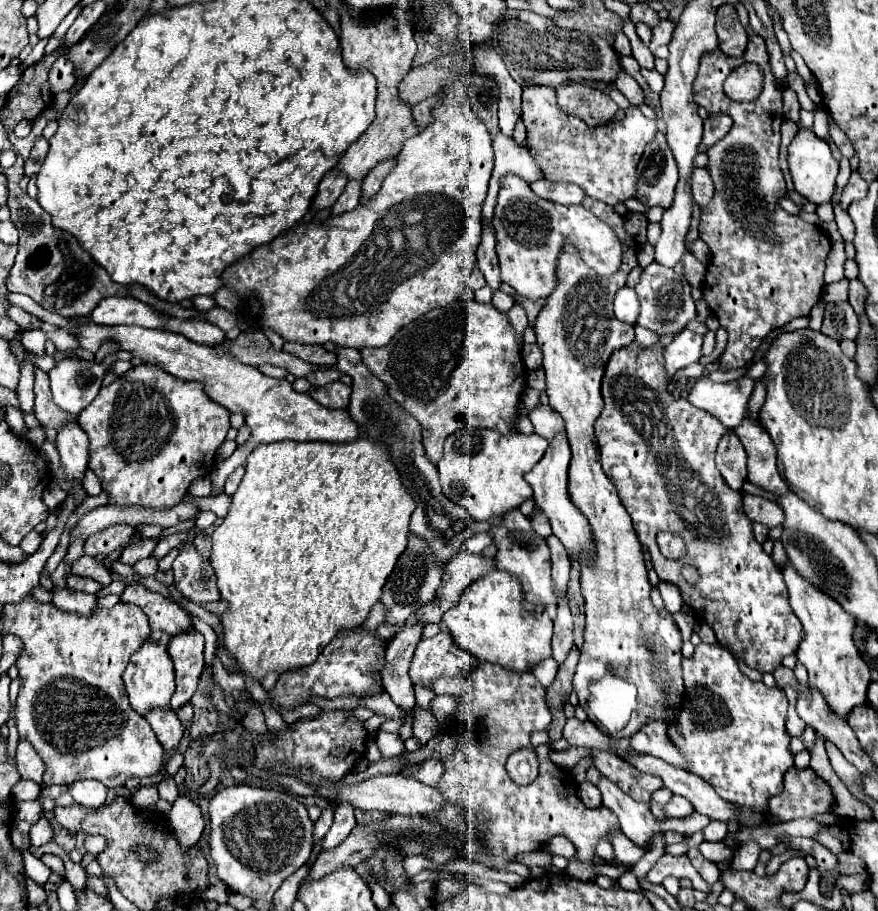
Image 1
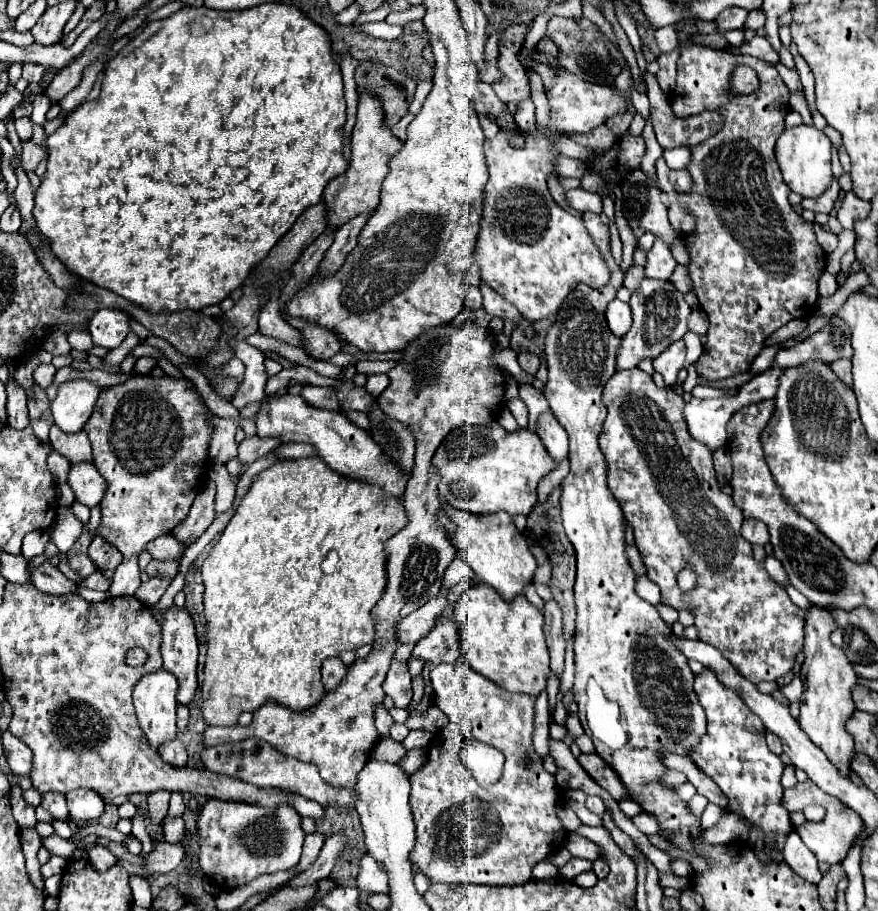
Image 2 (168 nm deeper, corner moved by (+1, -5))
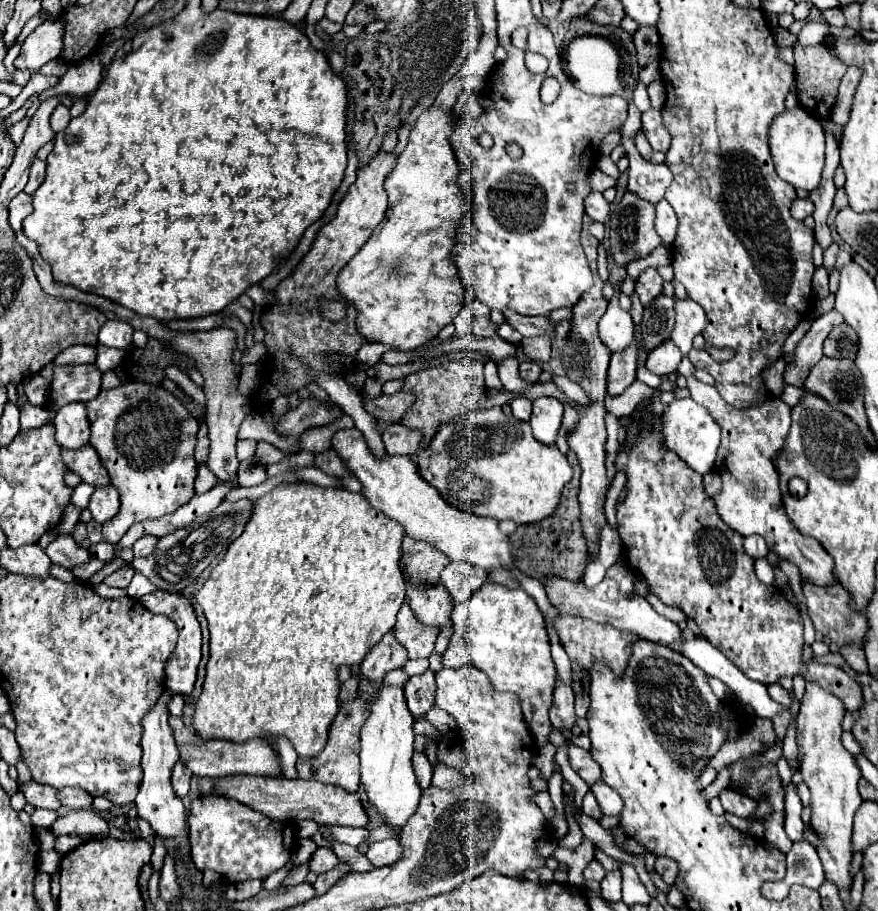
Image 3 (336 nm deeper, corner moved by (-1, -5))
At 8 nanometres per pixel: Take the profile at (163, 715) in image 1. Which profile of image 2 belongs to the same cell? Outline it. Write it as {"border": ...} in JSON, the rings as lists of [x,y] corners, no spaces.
{"border":[[[178,739],[164,743],[160,747],[160,757],[170,767],[186,767],[186,761],[188,761],[186,749],[184,749],[184,745]]]}

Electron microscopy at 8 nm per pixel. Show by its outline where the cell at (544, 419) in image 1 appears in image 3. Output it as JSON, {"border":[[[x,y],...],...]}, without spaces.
{"border":[[[516,357],[498,363],[498,375],[500,375],[500,381],[502,381],[504,389],[514,393],[514,395],[524,395],[526,391],[532,389],[532,383],[520,377],[520,373],[518,373],[518,359]]]}

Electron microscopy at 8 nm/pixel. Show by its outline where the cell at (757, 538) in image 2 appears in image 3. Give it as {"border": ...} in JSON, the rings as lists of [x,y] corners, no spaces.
{"border":[[[748,535],[744,537],[744,549],[750,557],[758,559],[758,557],[766,557],[768,555],[768,547],[766,541],[760,535]]]}

